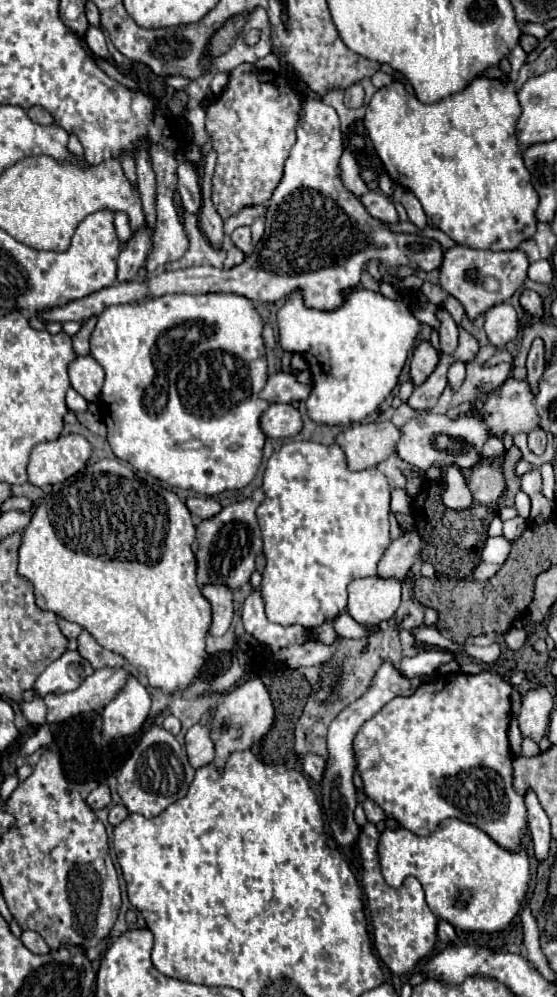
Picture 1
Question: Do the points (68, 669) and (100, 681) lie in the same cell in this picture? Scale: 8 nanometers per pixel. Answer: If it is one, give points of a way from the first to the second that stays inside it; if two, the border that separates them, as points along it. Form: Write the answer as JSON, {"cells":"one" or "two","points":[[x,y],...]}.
{"cells":"two","points":[[44,699],[49,694],[61,695],[77,690],[89,676],[93,675],[94,671]]}

